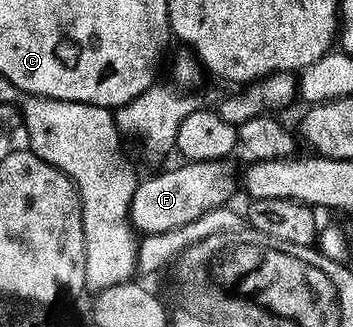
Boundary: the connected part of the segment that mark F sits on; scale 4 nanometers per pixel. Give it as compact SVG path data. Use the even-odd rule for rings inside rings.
M230 161L189 162L163 170L152 178L145 177L138 183L130 206L130 223L140 235L169 232L169 228L181 228L205 212L227 206L237 190L237 174L231 171Z

